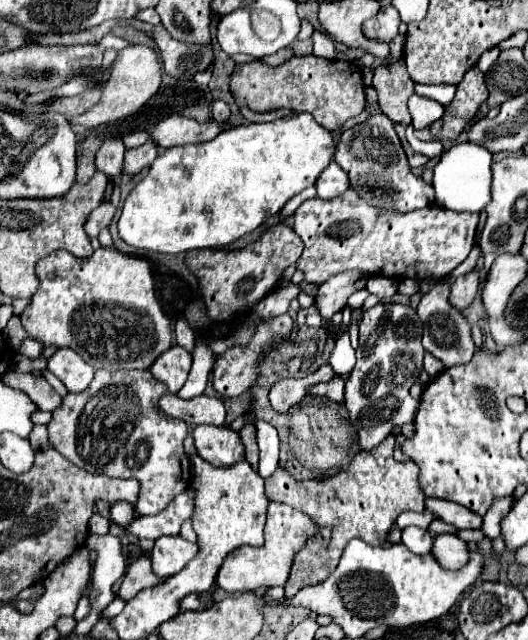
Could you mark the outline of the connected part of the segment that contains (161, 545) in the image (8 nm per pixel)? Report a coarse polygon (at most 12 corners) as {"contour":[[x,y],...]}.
{"contour":[[181,535],[159,537],[151,553],[161,577],[179,573],[199,545]]}

